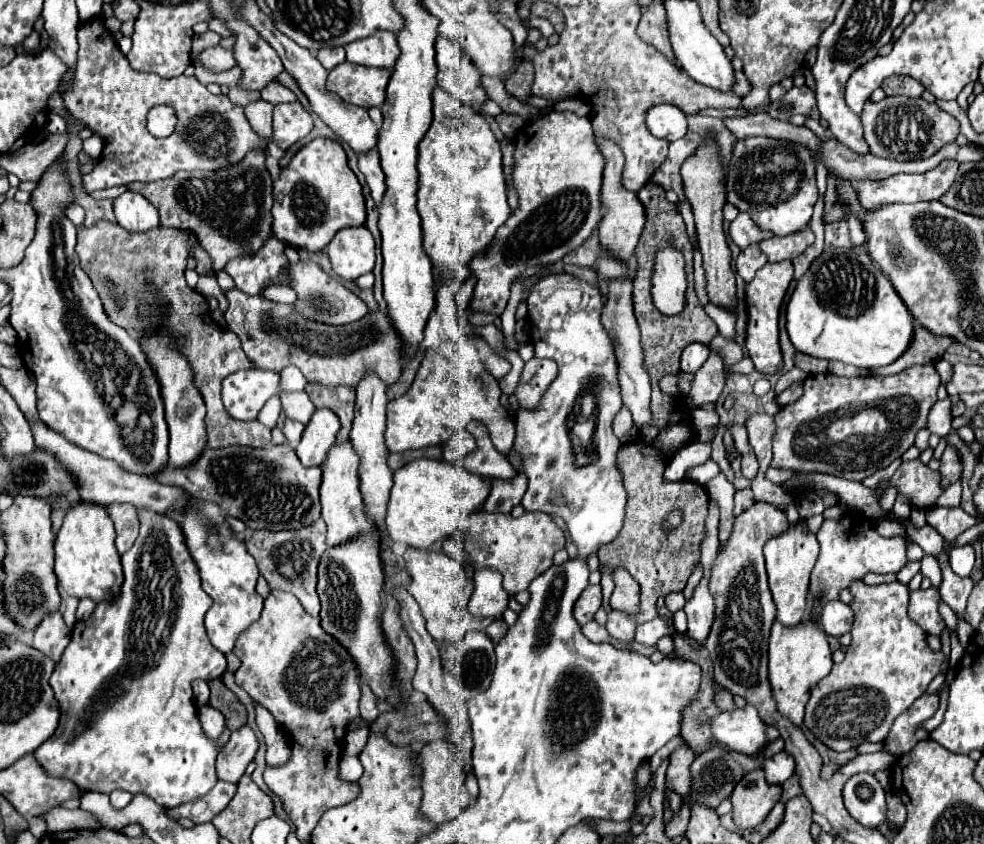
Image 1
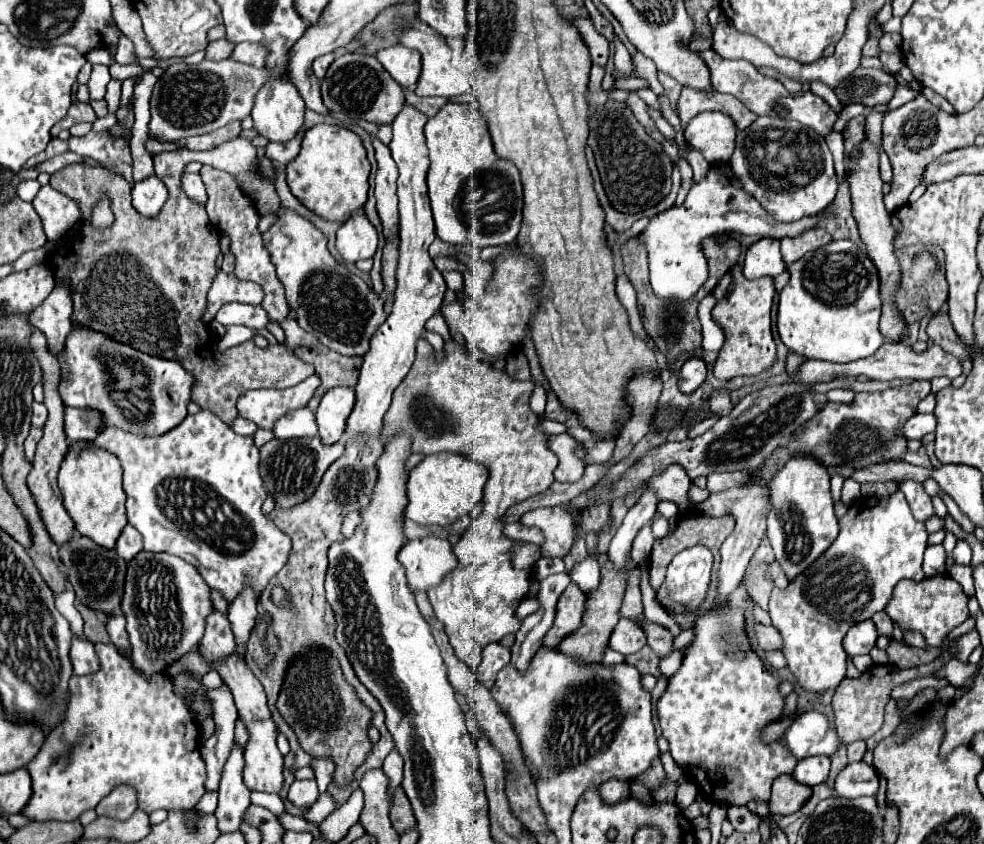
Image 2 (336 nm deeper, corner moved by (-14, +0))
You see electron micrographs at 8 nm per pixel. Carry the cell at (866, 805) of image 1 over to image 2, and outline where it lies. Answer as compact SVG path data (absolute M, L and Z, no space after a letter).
M865 762L847 764L835 780L835 792L841 798L877 796L877 790L879 790L877 770Z

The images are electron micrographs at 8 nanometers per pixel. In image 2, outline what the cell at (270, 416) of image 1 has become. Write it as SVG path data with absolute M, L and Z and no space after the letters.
M237 418L231 428L233 428L233 432L237 432L241 436L253 436L257 432L257 426L249 420L243 420L243 418Z

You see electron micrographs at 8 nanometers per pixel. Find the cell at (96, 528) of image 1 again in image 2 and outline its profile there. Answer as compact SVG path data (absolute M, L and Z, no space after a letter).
M93 442L71 448L59 470L59 490L63 494L63 504L75 522L75 530L103 548L115 548L117 538L127 524L121 464L117 456L107 450L95 448Z

